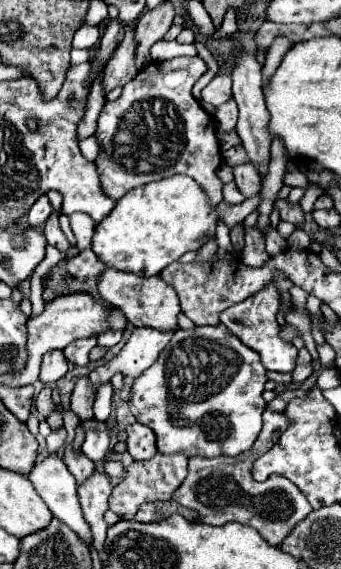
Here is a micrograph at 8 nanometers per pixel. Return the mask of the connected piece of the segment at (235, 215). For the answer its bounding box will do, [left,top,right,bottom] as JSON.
[215,195,260,229]

